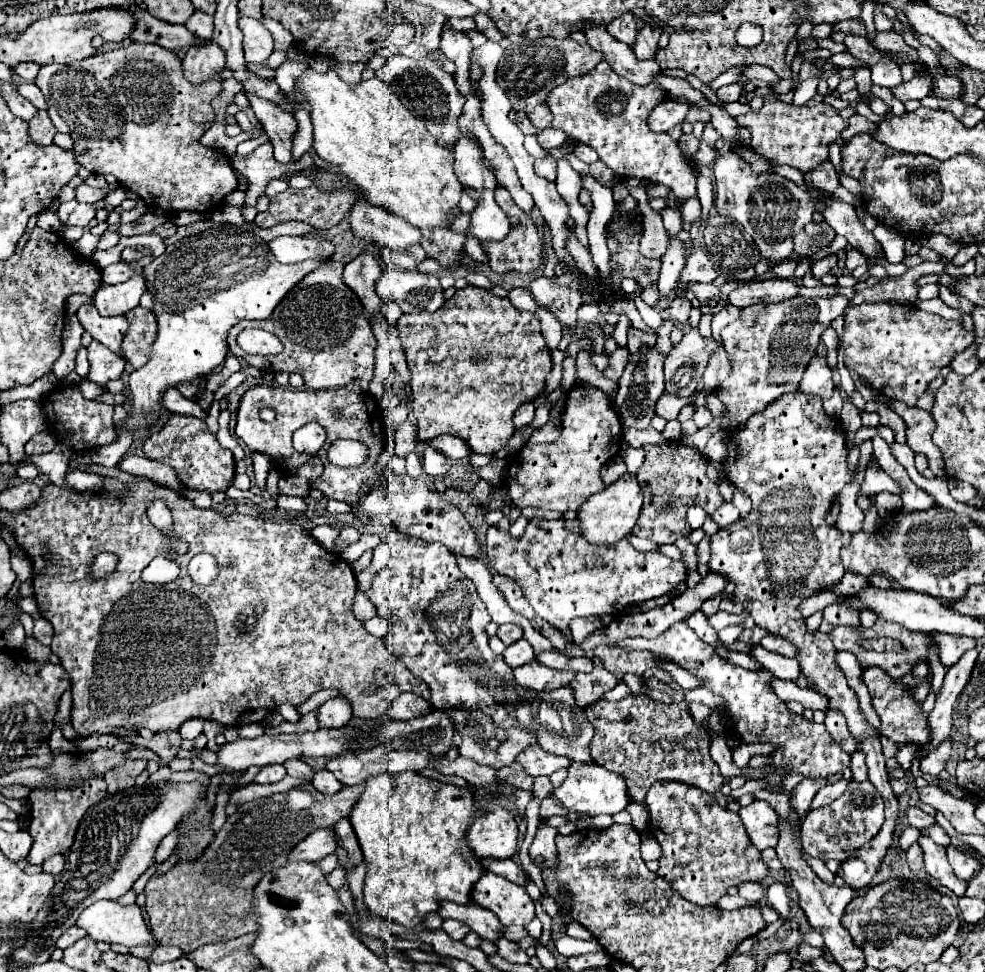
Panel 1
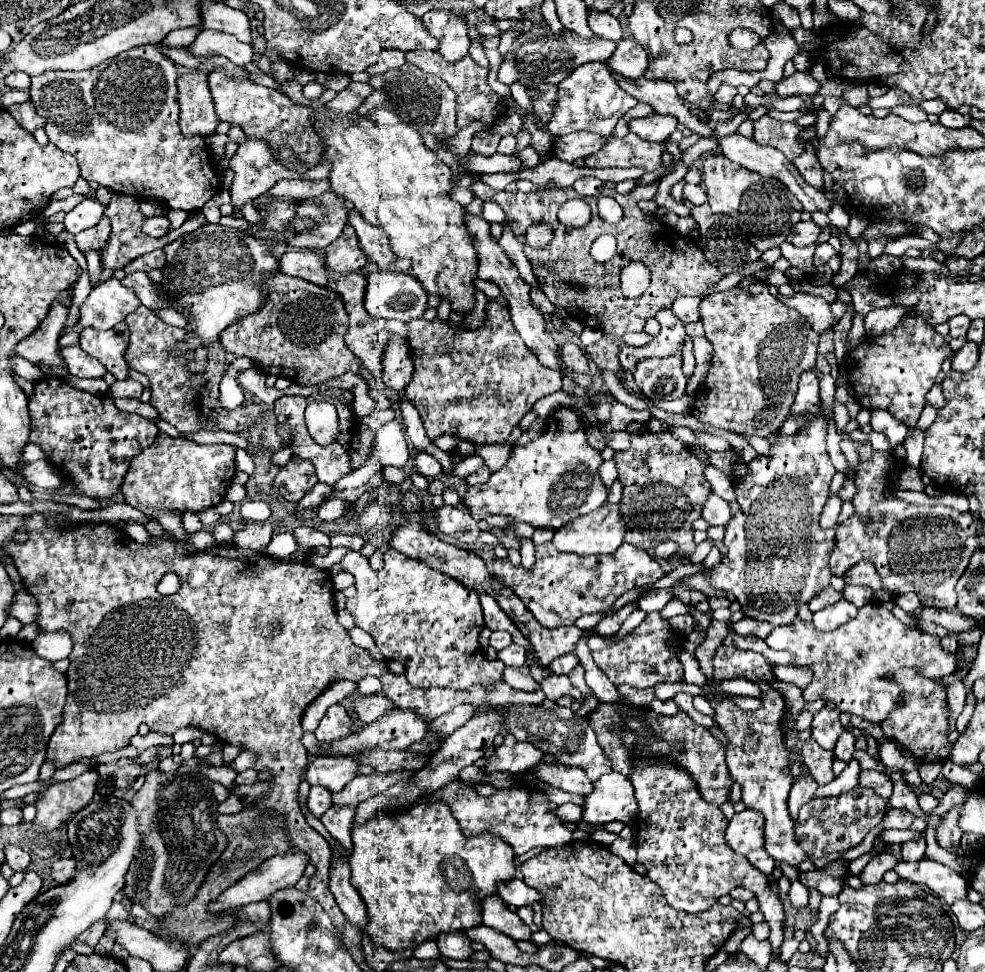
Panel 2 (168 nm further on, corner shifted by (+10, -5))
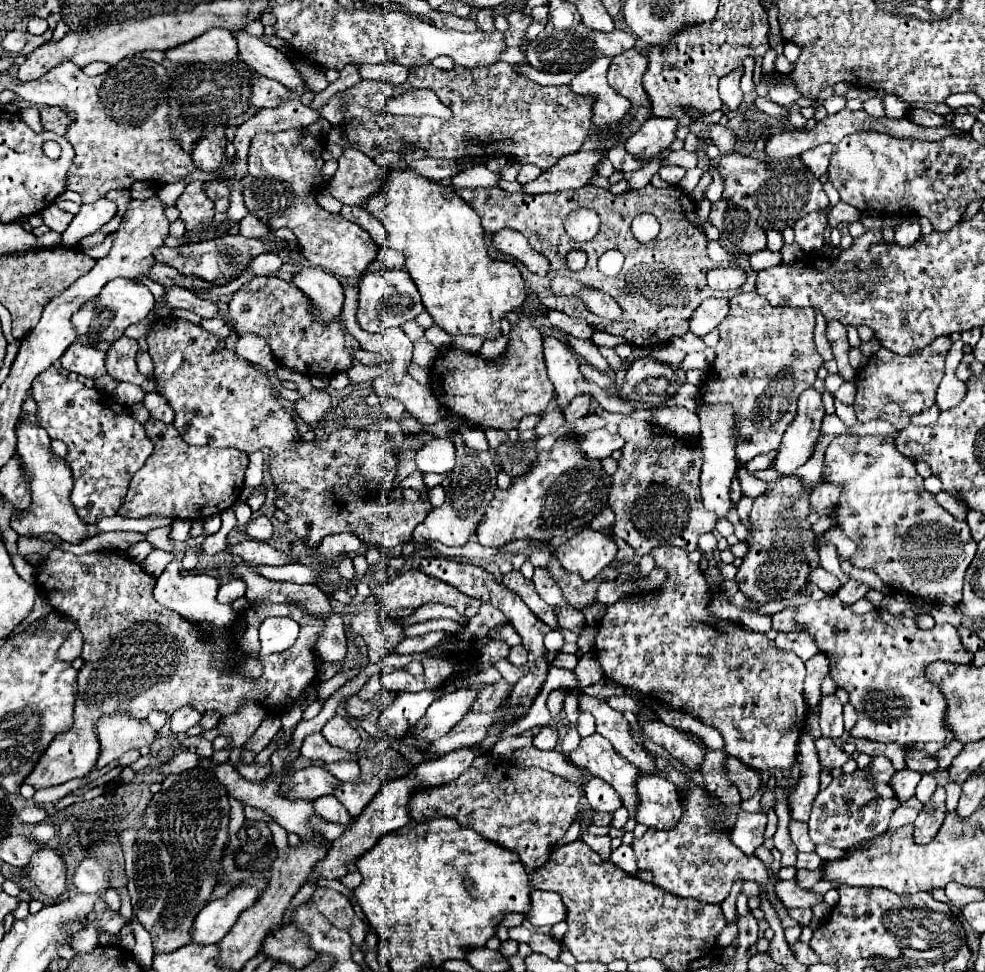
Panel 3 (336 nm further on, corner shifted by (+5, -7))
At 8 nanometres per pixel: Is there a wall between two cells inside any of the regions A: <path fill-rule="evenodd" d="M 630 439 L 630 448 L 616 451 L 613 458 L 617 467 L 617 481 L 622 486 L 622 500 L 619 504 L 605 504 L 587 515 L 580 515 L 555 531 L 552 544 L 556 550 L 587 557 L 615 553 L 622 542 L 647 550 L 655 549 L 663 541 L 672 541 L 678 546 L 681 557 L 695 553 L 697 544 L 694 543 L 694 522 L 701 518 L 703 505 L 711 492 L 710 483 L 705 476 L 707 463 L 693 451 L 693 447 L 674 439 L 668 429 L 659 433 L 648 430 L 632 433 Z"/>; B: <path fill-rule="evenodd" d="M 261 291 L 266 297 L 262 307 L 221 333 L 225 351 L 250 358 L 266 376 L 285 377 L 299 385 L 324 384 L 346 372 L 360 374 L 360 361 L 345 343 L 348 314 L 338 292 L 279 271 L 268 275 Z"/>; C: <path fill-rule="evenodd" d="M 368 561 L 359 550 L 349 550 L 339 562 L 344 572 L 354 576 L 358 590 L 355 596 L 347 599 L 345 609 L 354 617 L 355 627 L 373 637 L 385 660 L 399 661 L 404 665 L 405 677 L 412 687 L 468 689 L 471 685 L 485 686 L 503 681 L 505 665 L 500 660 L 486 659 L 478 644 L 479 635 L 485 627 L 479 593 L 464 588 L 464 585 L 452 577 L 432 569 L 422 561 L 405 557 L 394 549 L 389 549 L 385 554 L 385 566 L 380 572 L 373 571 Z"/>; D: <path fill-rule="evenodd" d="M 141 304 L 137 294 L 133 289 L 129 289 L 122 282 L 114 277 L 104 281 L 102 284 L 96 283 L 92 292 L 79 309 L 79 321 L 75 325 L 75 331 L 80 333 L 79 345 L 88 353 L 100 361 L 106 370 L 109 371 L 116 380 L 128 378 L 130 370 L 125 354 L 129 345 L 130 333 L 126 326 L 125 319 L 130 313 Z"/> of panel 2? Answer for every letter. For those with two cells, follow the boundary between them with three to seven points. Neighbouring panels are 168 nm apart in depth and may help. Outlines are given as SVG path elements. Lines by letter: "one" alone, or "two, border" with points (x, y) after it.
A: two, border (619, 504), (620, 516), (626, 526), (626, 532), (623, 536), (624, 541)
B: one
C: one
D: two, border (124, 322), (121, 321), (110, 328), (102, 330), (90, 326), (79, 332)

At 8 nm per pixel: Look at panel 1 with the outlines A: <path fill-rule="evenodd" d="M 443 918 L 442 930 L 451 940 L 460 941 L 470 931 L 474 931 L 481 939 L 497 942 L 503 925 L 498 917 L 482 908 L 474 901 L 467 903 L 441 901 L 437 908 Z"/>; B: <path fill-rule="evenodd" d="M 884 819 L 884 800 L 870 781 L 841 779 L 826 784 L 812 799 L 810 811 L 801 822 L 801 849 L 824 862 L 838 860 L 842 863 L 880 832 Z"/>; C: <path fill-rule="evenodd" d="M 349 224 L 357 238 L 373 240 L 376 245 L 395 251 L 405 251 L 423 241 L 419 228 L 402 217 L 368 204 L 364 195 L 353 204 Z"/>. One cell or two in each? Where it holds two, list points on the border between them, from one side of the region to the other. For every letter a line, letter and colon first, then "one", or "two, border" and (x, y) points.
A: two, border (444, 919), (453, 918), (461, 920), (470, 929)
B: two, border (849, 781), (843, 792), (835, 799), (823, 807), (810, 810)
C: one

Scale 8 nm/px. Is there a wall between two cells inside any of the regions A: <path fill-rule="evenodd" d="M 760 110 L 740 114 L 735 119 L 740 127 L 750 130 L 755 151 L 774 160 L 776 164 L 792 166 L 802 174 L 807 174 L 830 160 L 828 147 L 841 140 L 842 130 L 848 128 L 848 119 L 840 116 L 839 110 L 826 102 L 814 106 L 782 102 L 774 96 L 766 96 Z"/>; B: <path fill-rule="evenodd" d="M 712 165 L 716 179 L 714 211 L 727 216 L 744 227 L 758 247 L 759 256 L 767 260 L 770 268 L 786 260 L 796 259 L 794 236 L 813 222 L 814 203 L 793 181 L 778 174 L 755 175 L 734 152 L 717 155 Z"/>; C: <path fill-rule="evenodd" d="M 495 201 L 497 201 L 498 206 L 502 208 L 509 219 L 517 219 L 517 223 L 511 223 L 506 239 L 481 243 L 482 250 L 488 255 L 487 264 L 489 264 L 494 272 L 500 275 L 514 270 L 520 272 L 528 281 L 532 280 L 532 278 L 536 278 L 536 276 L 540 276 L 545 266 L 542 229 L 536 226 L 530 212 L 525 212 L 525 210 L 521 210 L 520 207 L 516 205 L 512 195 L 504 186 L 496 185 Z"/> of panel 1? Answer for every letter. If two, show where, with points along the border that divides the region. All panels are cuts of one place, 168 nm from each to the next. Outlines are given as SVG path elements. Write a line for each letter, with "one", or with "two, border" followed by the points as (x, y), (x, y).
A: one
B: one
C: one

